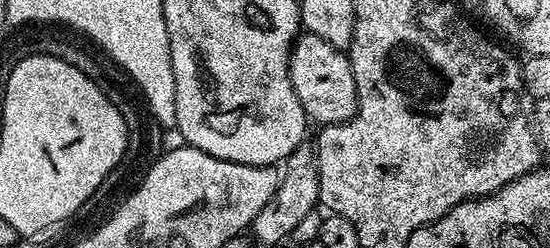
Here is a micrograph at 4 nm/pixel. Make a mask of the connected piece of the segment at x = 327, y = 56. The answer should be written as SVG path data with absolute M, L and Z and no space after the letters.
M303 32L296 38L291 48L288 74L301 108L312 123L348 122L359 109L350 57L317 36Z

